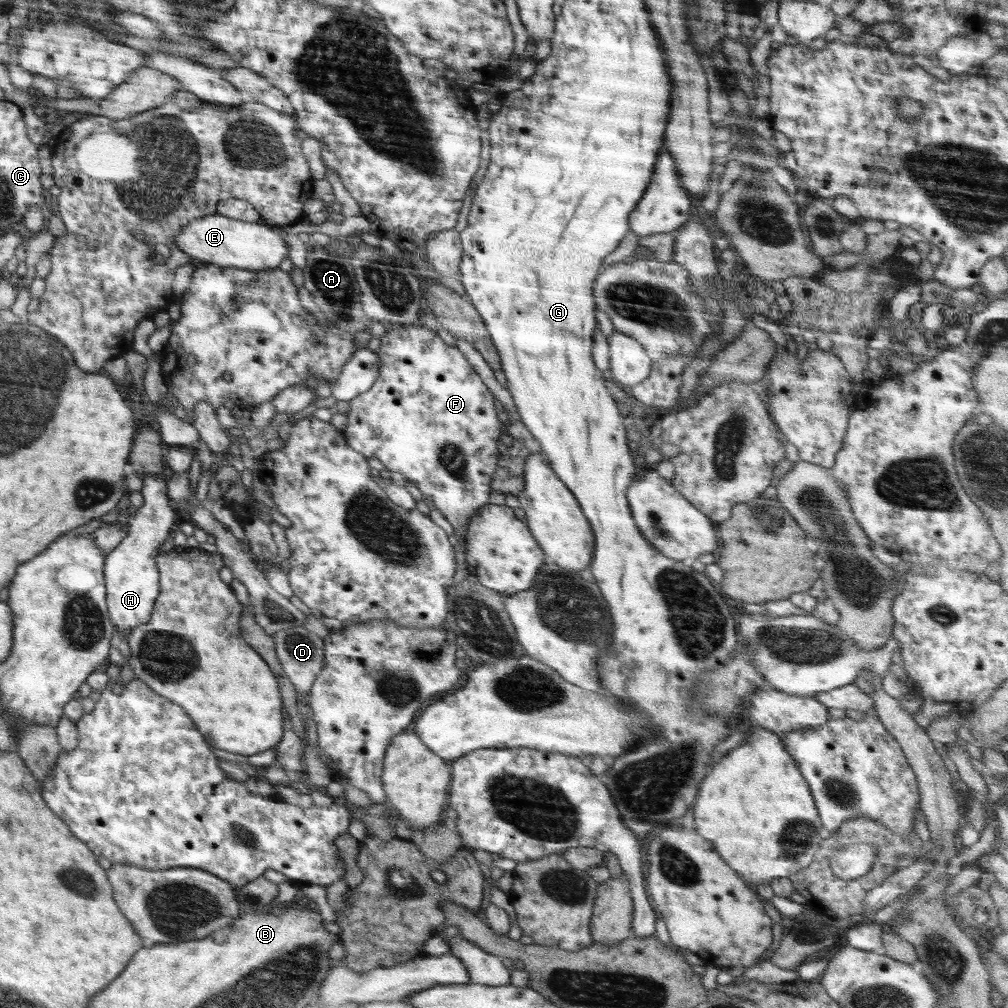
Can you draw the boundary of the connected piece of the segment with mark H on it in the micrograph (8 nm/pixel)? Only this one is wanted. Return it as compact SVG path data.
M167 471L167 474L147 475L143 478L143 488L140 490L144 498L144 503L139 508L131 509L129 513L130 520L128 520L128 535L126 535L118 546L109 552L105 558L105 592L107 600L107 609L110 620L113 621L114 626L124 636L132 631L132 628L142 625L150 619L150 613L154 610L154 603L157 602L159 594L159 570L157 567L157 556L161 552L160 545L170 536L172 527L176 522L176 514L172 506L170 506L170 499L168 499L167 479L172 476L174 472Z

